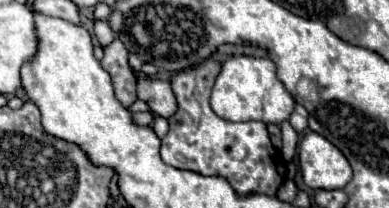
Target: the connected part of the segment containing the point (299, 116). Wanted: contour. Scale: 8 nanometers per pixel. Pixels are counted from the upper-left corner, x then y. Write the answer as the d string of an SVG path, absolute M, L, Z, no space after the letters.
M296 104L294 112L292 112L292 116L290 116L290 124L292 124L292 128L294 128L296 132L302 132L302 130L308 128L308 112L304 110L304 106Z

